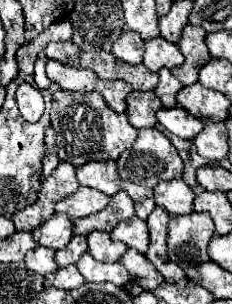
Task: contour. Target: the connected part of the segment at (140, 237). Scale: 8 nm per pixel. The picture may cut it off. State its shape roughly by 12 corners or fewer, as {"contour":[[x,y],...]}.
{"contour":[[138,216],[122,220],[110,238],[144,254],[148,228]]}

